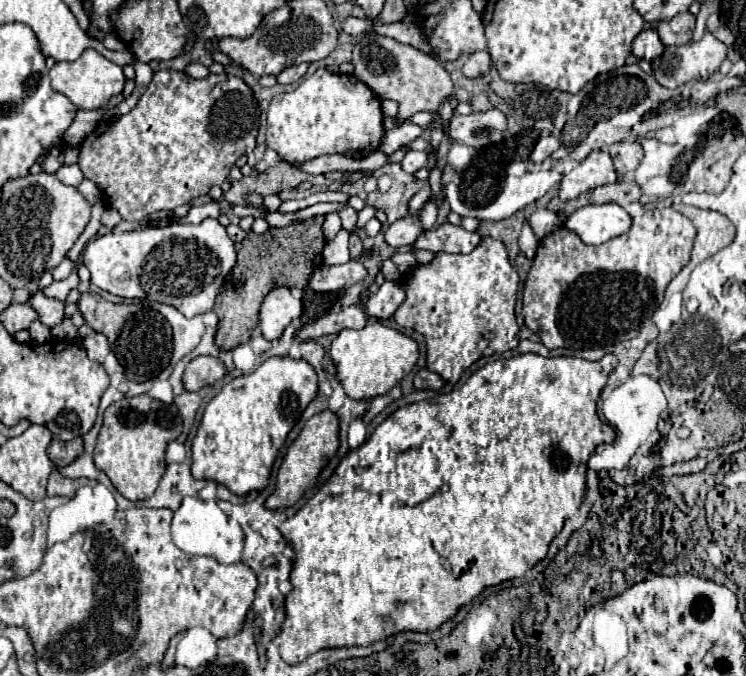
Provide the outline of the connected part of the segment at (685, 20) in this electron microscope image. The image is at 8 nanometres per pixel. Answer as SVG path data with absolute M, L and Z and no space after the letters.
M691 12L677 14L675 18L657 24L659 38L665 46L681 46L691 42L693 28L695 28L695 16Z

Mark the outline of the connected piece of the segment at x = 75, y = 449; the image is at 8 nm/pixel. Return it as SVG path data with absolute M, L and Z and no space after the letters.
M55 438L47 448L47 456L57 468L71 464L81 452L83 452L83 440L81 438L73 438L71 442L63 442L63 440Z

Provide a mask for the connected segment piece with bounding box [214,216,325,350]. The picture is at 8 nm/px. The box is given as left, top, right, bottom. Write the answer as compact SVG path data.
M313 216L303 222L295 222L285 228L269 228L265 234L249 234L247 240L237 246L237 264L229 272L223 290L219 292L214 311L219 316L219 328L215 334L215 344L221 350L233 350L251 338L251 330L259 322L259 306L263 296L273 286L287 286L303 290L313 274L321 266L321 252L325 246L325 236L321 232L323 216Z

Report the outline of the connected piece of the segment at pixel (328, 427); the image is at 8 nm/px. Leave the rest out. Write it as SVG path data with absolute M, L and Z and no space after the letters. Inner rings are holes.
M323 410L323 412L315 414L311 420L307 420L307 424L303 426L297 440L287 448L287 454L285 454L283 464L281 464L279 474L277 474L275 492L267 498L265 508L279 510L279 508L293 506L303 496L303 492L315 484L321 468L339 448L337 432L339 432L339 420L331 410Z

